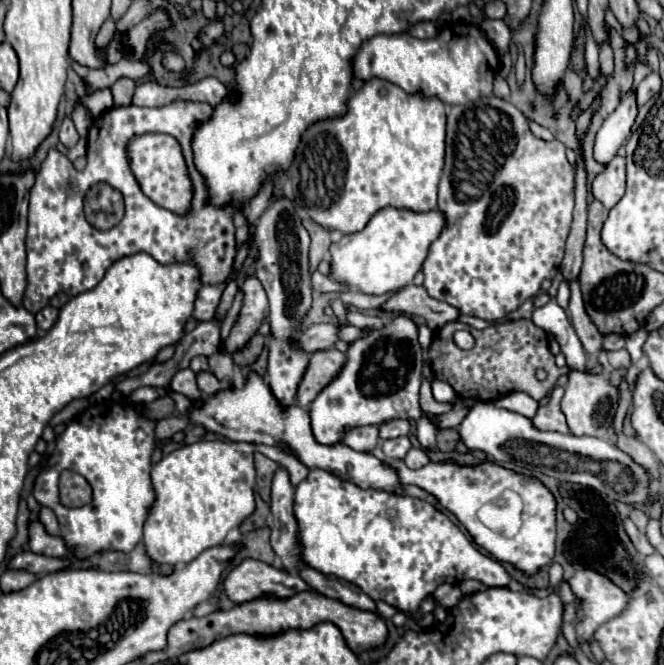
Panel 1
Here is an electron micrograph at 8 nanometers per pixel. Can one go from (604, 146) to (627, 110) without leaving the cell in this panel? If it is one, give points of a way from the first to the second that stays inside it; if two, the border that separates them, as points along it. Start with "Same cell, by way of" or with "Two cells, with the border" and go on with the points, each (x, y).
Same cell, by way of (612, 127)

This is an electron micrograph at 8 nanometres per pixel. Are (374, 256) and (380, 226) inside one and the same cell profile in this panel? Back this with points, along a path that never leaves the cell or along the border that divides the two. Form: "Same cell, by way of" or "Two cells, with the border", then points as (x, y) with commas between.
Same cell, by way of (374, 241)

